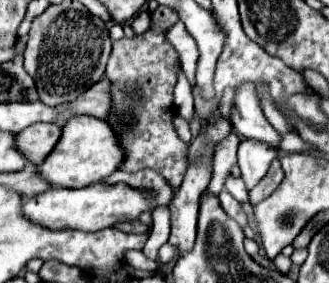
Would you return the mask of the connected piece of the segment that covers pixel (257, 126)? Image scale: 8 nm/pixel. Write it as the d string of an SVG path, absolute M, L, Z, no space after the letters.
M242 85L236 89L236 103L232 109L232 127L236 133L242 133L248 139L258 139L270 143L278 149L282 135L264 119L262 107L258 105L258 95L254 95L252 85Z

